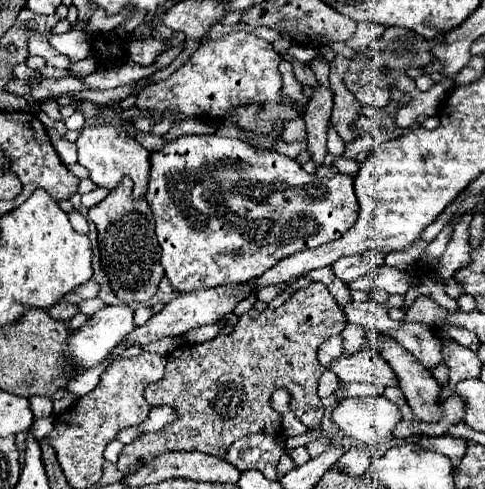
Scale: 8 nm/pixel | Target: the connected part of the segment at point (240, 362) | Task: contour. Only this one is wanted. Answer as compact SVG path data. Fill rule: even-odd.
M310 283L308 287L298 289L282 307L266 309L262 313L250 311L244 313L234 331L228 335L220 335L214 341L206 341L200 345L180 345L172 353L166 355L166 373L164 379L158 383L150 383L144 391L144 397L150 405L170 405L178 409L178 419L162 429L156 435L140 435L130 445L124 445L118 457L118 469L122 473L134 471L150 457L166 451L202 451L206 455L222 457L226 455L228 447L238 441L240 437L252 433L268 433L278 435L282 429L282 415L270 407L270 395L278 387L286 387L292 395L292 411L308 429L316 429L322 421L322 403L316 393L318 379L326 371L326 367L318 361L318 347L330 339L332 335L342 333L346 317L342 315L336 299L330 295L324 283Z

